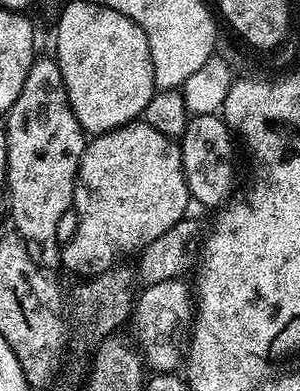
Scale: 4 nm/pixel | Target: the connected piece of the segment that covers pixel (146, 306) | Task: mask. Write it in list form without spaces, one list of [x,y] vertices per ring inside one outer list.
[[[172,279],[144,288],[136,298],[129,320],[144,366],[152,374],[170,374],[181,361],[179,341],[183,325],[188,326],[193,316],[193,295],[184,280]]]

